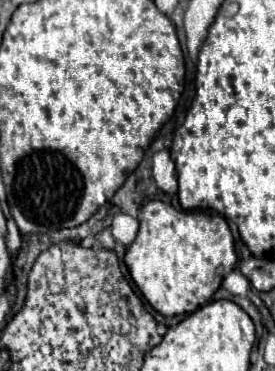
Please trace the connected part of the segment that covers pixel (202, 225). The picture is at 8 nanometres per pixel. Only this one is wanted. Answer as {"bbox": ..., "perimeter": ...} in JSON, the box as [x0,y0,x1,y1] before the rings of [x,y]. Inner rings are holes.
{"bbox":[124,199,234,315],"perimeter":[[[154,199],[140,211],[140,231],[124,263],[136,287],[160,315],[192,313],[212,299],[224,275],[234,269],[234,237],[228,221],[214,211],[176,211]]]}

